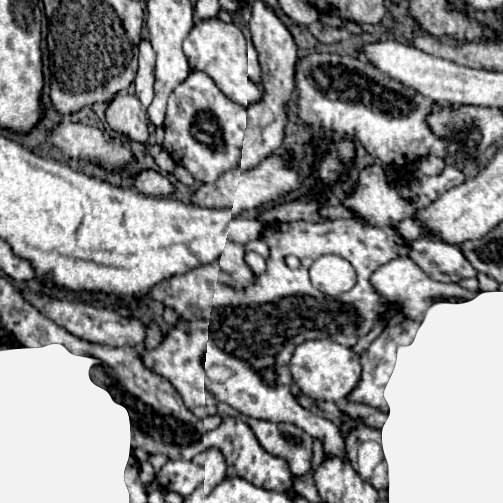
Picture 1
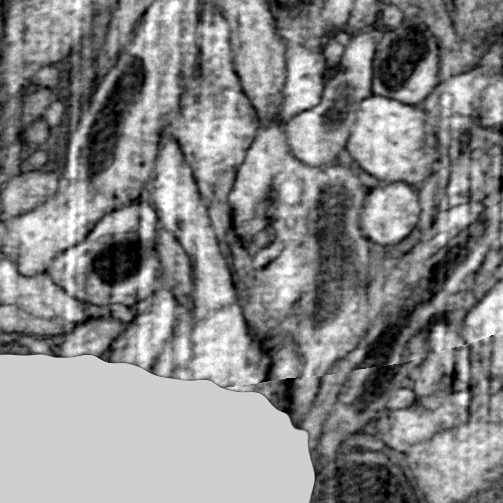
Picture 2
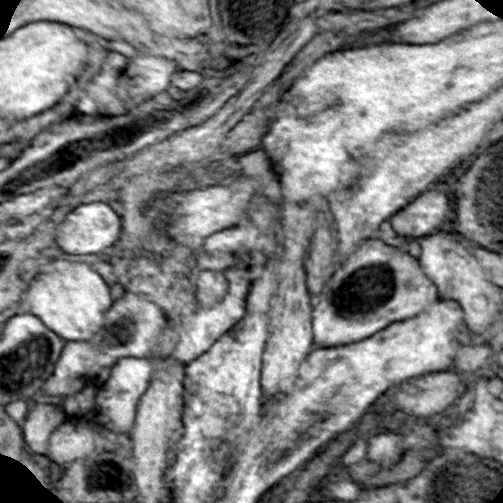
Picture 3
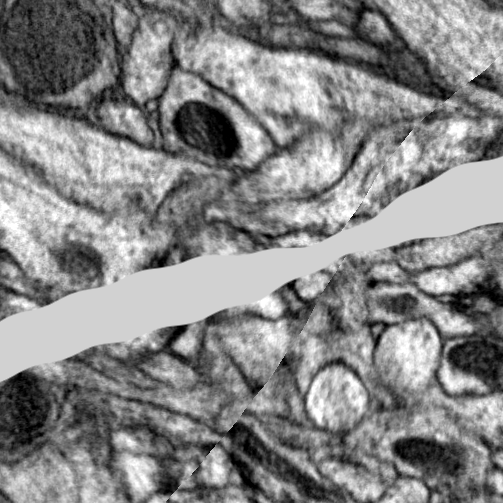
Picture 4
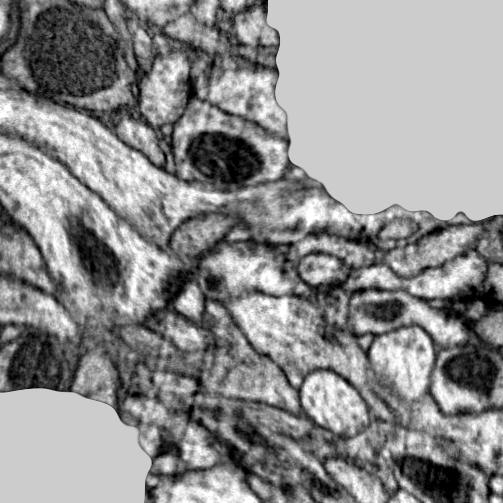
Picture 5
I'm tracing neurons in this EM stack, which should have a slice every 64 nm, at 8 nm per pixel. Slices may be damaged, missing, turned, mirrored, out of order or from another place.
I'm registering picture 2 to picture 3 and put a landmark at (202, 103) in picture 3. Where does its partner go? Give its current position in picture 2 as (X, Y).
(372, 379)

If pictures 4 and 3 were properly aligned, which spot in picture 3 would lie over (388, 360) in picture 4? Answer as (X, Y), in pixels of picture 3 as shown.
(82, 283)

